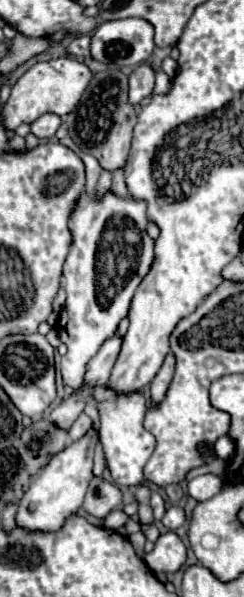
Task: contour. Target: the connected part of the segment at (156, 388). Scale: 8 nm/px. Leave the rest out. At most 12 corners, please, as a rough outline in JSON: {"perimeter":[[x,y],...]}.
{"perimeter":[[168,353],[162,369],[150,383],[152,401],[164,399],[172,375],[174,355]]}

